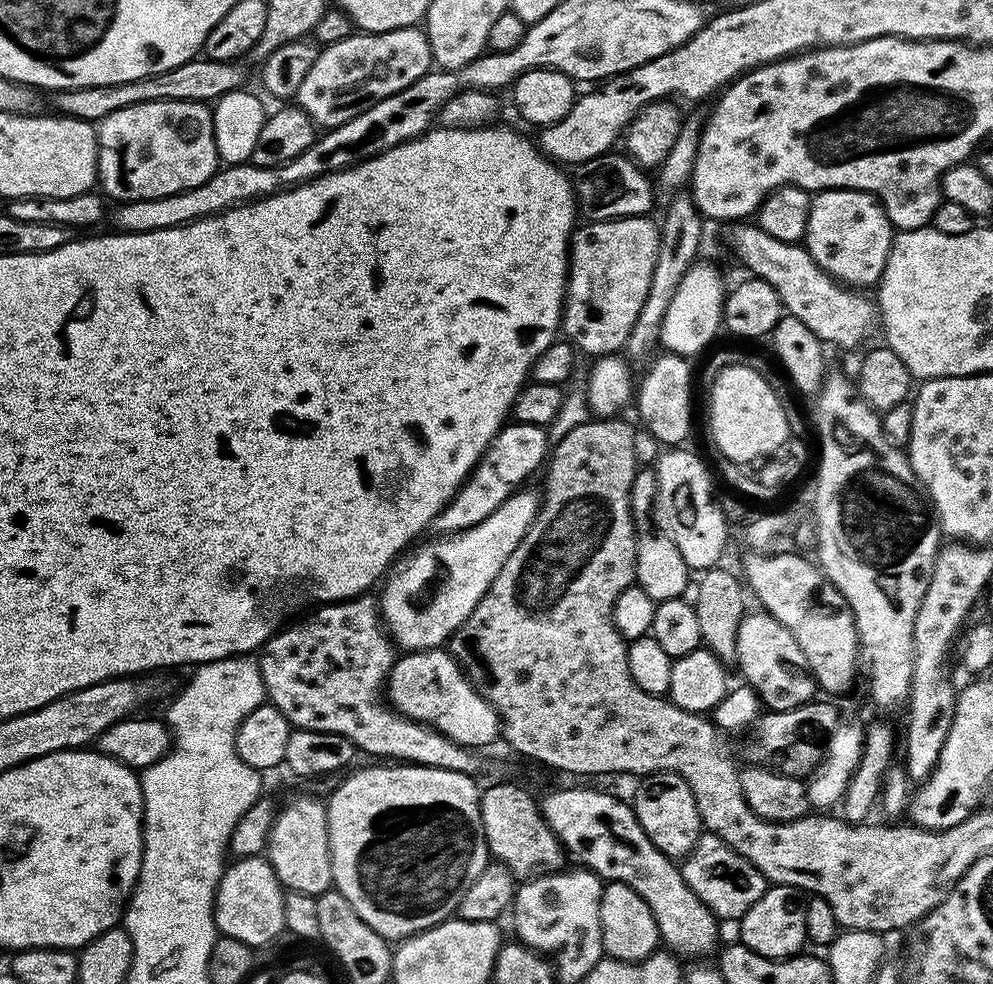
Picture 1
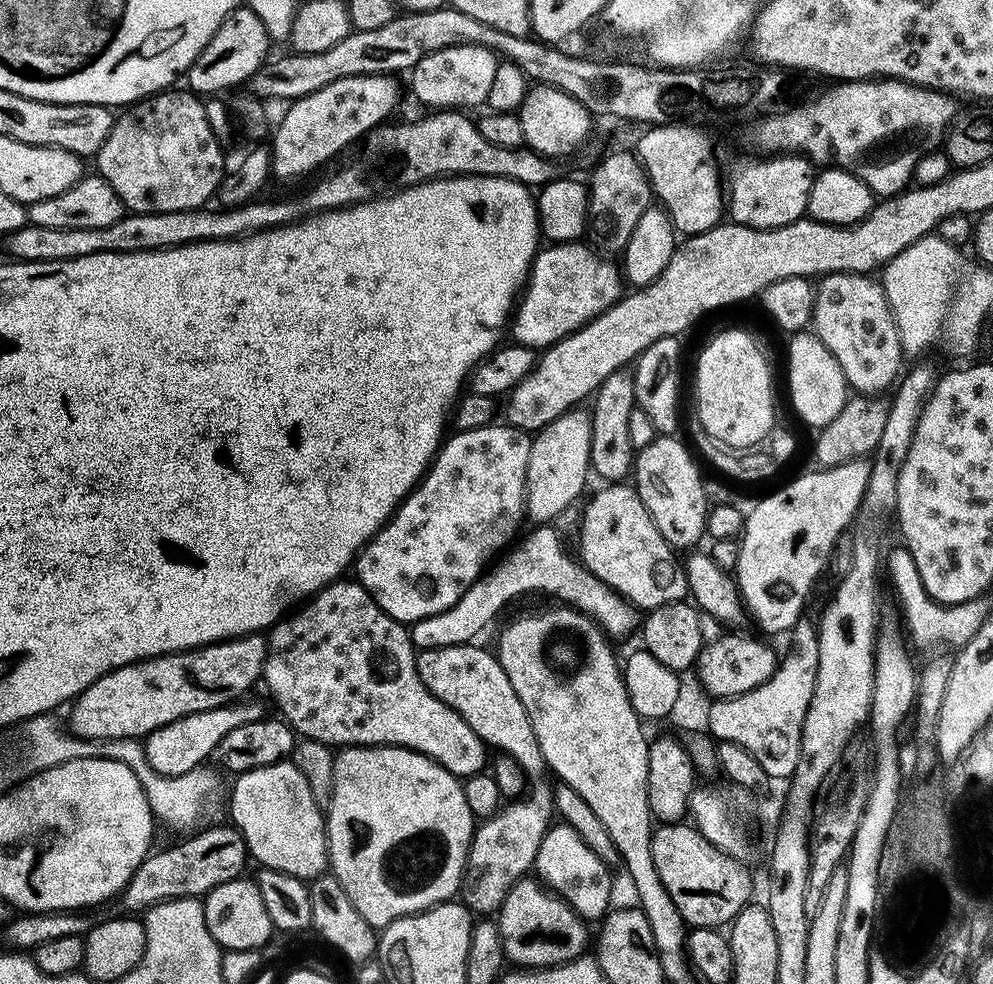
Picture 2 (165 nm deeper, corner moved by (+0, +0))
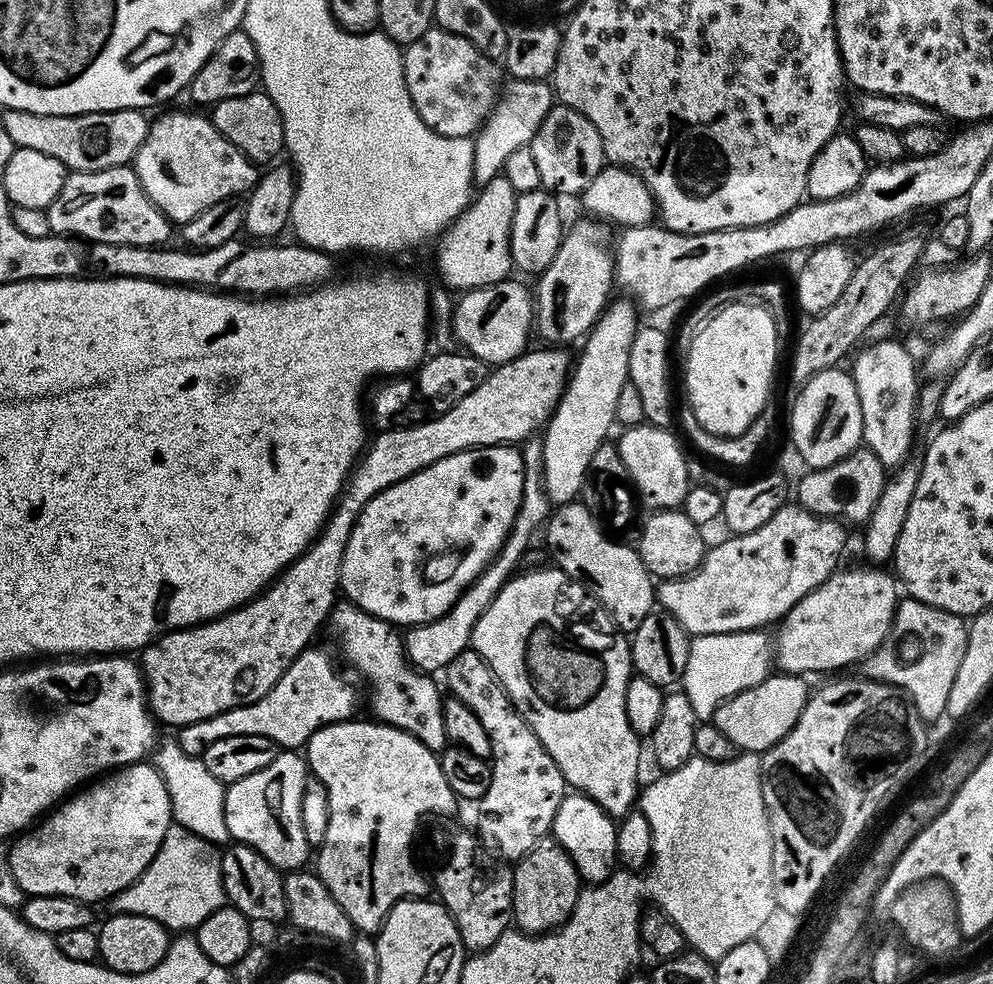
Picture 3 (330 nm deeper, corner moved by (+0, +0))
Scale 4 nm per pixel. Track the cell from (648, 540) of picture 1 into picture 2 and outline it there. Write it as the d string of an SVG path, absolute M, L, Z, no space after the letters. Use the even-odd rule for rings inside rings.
M612 482L596 492L584 508L578 560L637 610L673 604L688 596L688 576L681 557L662 538L650 510L628 482Z

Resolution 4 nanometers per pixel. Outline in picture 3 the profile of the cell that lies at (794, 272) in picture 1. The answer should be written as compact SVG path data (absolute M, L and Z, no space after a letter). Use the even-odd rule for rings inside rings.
M876 340L869 348L863 348L855 353L856 361L850 367L858 402L862 406L863 443L874 454L878 454L885 469L892 470L903 464L913 451L912 431L918 425L918 364L912 361L911 354L896 340Z

